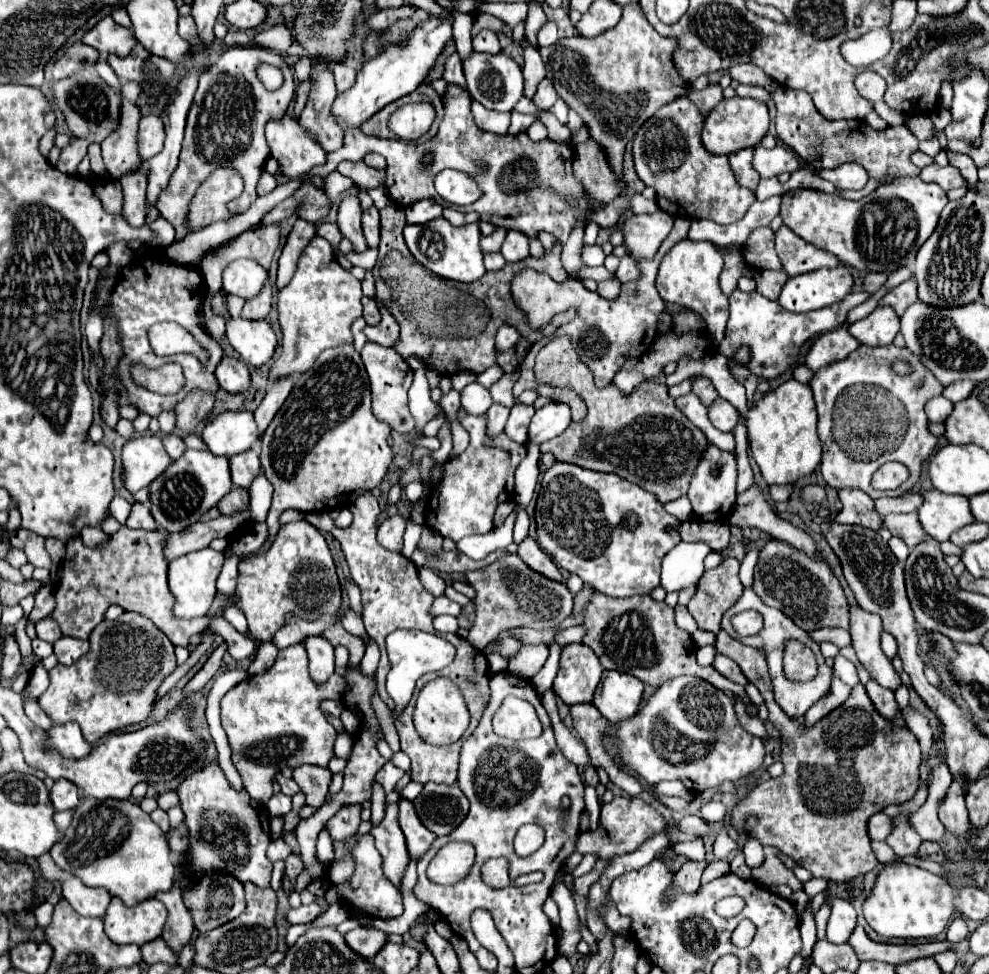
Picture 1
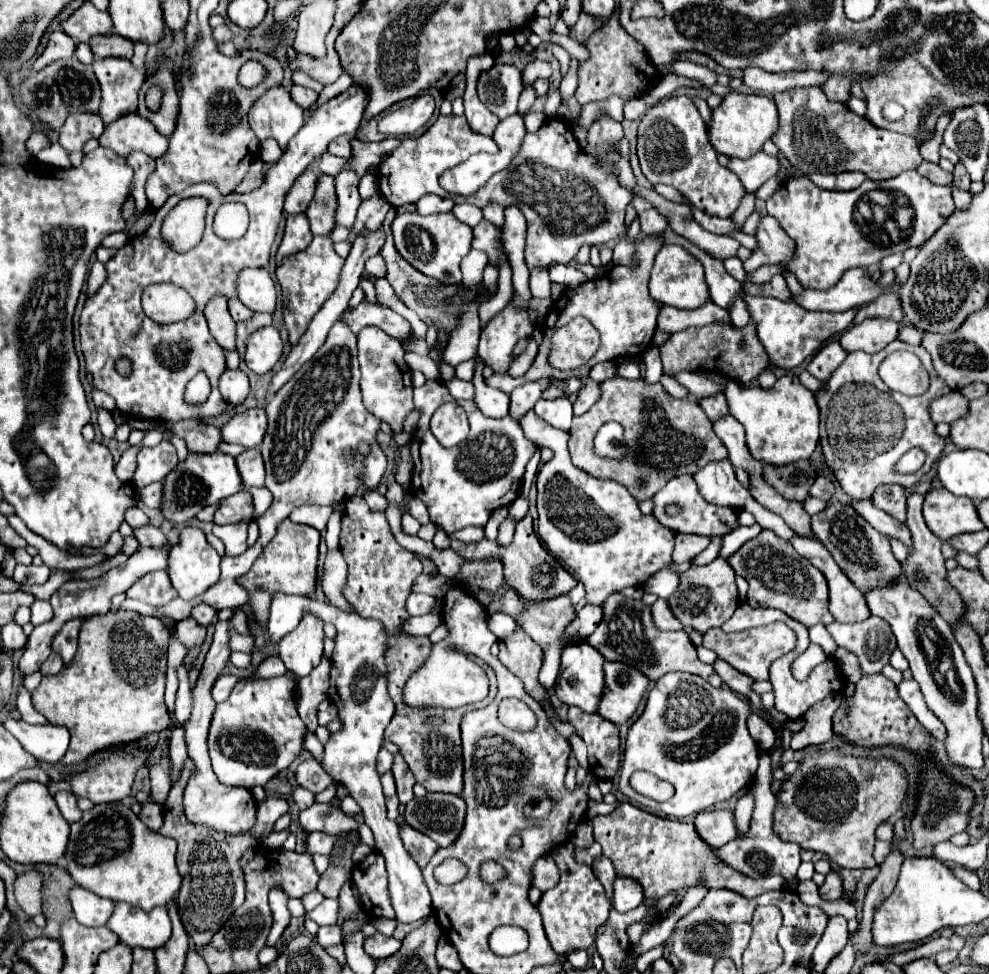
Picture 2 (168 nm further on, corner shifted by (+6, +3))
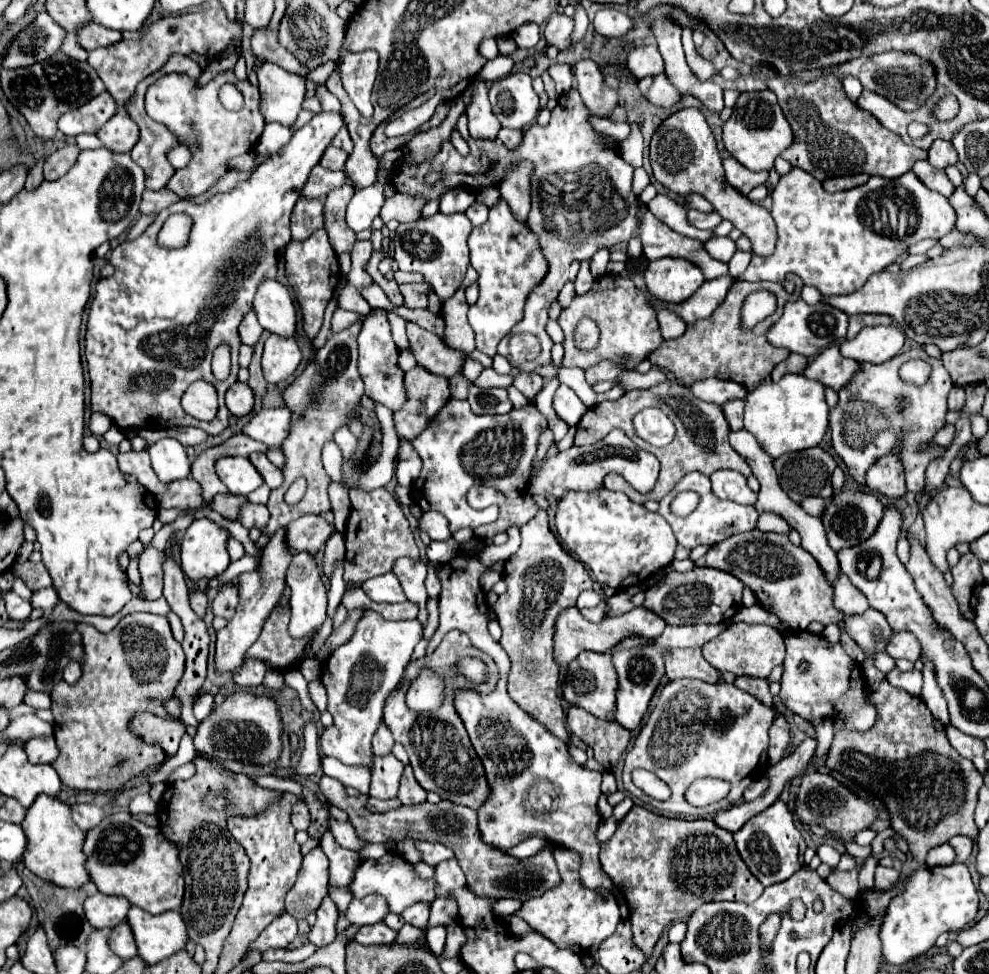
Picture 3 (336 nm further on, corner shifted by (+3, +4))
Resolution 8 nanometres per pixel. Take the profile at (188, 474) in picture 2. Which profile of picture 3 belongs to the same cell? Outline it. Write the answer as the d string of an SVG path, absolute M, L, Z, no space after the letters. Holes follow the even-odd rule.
M219 458L215 470L221 482L227 484L229 492L253 492L263 484L261 474L249 462L249 458Z

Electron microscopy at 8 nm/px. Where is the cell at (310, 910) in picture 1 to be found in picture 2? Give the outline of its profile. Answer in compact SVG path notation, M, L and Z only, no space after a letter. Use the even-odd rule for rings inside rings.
M324 899L324 903L320 903L314 909L314 913L306 913L306 917L314 917L318 925L336 925L338 909L340 909L338 899Z

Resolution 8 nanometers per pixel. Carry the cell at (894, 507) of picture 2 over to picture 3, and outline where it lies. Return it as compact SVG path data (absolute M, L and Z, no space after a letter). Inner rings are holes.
M895 454L877 460L867 472L867 486L871 492L887 496L891 500L907 494L903 466Z

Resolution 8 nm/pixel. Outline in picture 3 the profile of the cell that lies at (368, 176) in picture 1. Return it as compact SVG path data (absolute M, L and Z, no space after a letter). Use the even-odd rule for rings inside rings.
M329 146L327 150L325 150L325 154L323 154L323 158L321 158L321 166L323 168L327 168L327 170L343 170L343 166L345 166L345 160L347 160L347 152L345 150L339 150L339 148L335 148L335 146Z

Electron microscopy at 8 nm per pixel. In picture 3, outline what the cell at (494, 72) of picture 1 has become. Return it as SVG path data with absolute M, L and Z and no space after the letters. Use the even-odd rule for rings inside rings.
M525 72L491 82L489 102L493 114L505 128L525 128L539 112L539 96L531 86L531 76Z

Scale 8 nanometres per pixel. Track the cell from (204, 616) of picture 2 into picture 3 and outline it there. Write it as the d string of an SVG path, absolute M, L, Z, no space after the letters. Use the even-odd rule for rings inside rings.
M199 592L199 594L193 594L189 598L189 602L191 602L191 608L195 610L195 614L199 618L205 618L205 612L207 612L207 596L203 592Z

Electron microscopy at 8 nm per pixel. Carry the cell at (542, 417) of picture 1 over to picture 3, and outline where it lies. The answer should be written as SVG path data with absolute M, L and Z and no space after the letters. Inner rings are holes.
M563 384L557 388L557 392L553 396L553 410L569 426L577 426L577 422L581 420L581 416L587 412L587 408L579 400L579 396L569 386L563 386Z

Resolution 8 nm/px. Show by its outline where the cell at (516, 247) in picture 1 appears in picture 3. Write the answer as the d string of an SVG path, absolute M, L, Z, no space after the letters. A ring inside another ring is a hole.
M519 162L513 166L513 170L507 174L507 178L497 186L503 200L511 206L511 212L519 222L527 222L527 214L531 208L531 198L529 198L529 176L531 176L531 164L529 162Z

